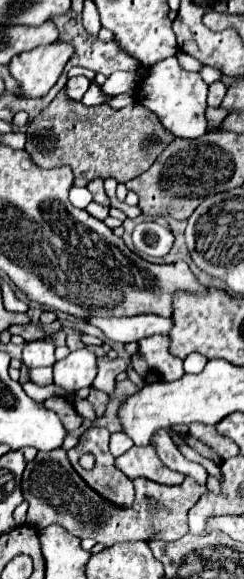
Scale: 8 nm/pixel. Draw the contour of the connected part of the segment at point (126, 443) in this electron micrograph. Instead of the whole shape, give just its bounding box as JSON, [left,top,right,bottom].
[109,432,133,458]

